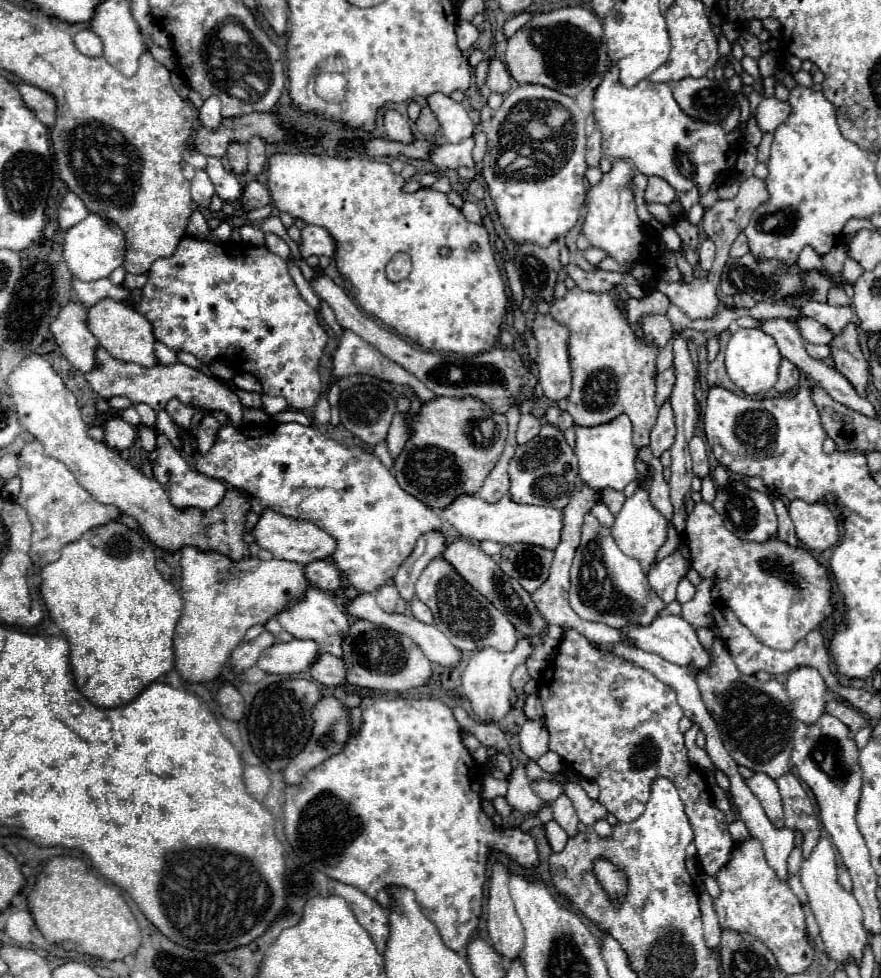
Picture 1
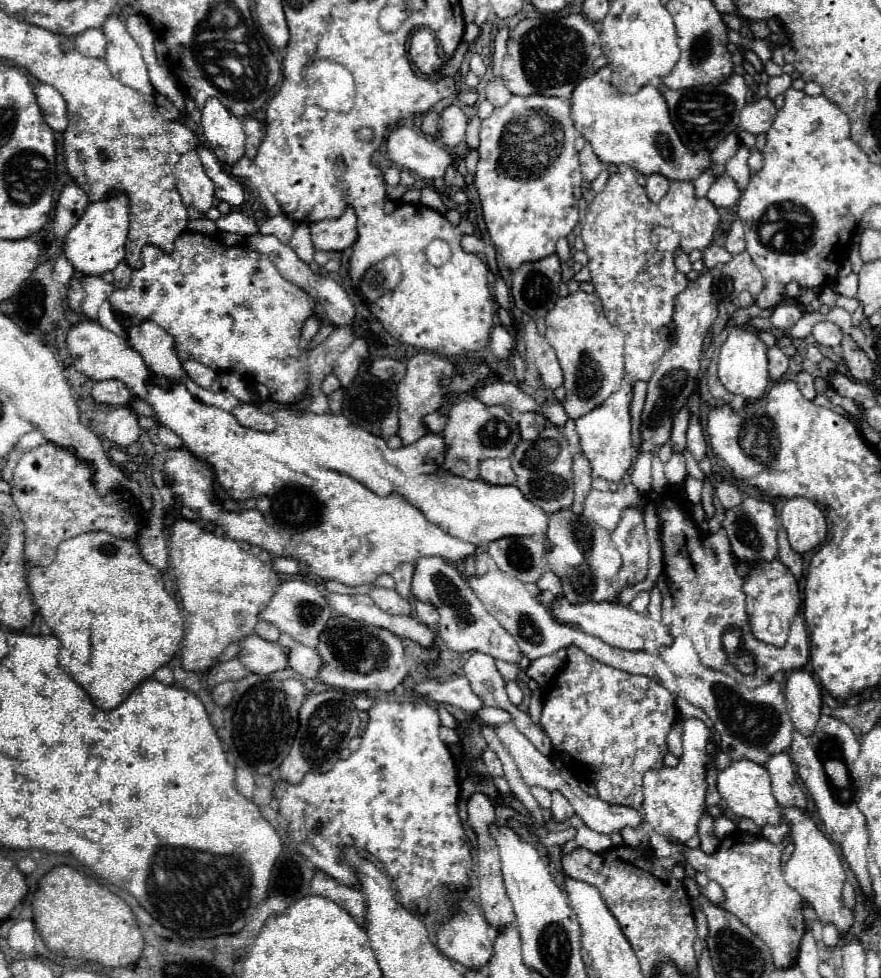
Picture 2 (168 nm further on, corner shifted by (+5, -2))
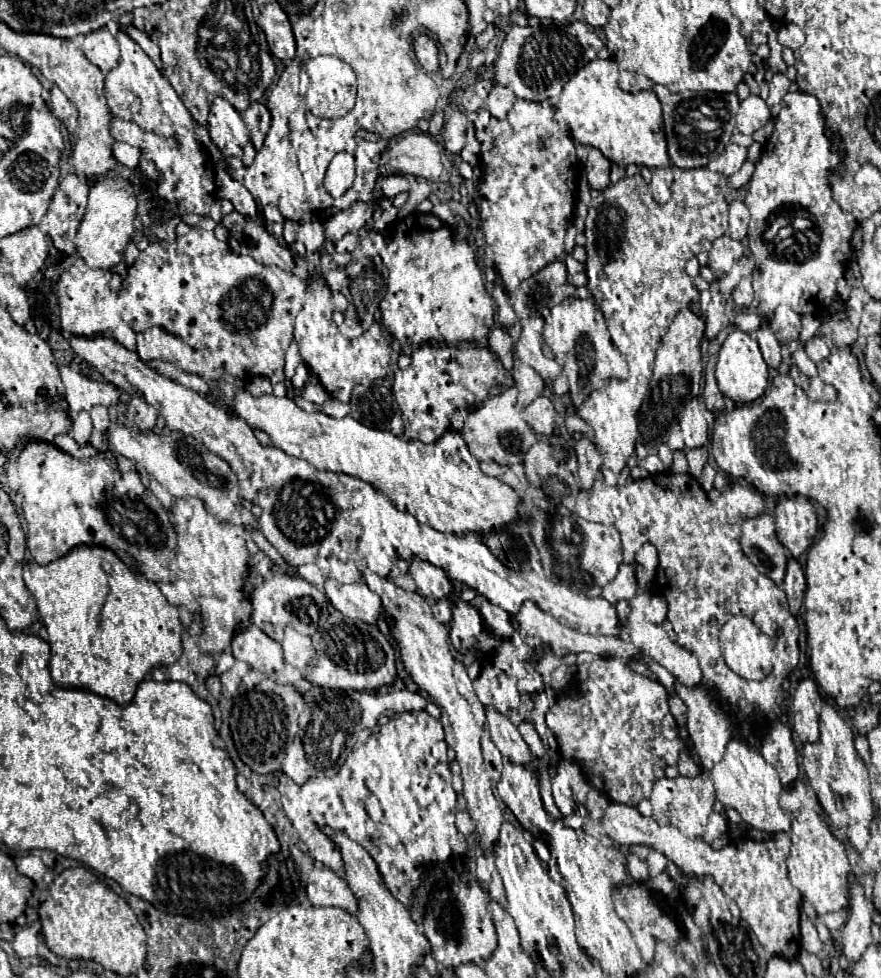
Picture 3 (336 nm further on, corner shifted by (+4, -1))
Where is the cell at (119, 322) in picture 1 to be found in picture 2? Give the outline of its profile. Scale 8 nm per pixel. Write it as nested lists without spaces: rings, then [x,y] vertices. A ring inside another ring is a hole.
[[[145,320],[135,328],[127,328],[127,334],[131,348],[135,348],[147,364],[159,372],[159,376],[167,376],[171,380],[183,380],[187,376],[181,360],[177,358],[173,336],[159,324]]]

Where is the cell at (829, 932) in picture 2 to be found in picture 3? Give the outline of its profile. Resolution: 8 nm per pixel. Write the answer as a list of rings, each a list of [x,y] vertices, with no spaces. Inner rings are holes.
[[[842,909],[842,911],[836,911],[836,913],[826,913],[826,915],[820,915],[820,919],[824,921],[824,925],[826,925],[830,931],[836,931],[836,929],[840,929],[840,927],[846,923],[848,911]]]

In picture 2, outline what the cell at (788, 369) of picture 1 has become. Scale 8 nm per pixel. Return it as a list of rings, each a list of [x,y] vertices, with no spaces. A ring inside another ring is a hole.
[[[775,346],[775,348],[767,350],[767,358],[769,358],[769,376],[771,376],[771,380],[775,380],[775,382],[781,380],[783,374],[787,372],[787,368],[789,368],[787,354],[779,346]]]

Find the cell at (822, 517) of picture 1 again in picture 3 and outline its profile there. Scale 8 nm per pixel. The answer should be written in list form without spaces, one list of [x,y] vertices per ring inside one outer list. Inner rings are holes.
[[[801,495],[780,500],[774,511],[776,533],[790,555],[796,559],[808,551],[819,533],[819,520],[812,501]]]

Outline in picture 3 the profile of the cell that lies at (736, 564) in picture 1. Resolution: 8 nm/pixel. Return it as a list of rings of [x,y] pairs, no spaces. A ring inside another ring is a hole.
[[[648,595],[648,603],[644,607],[644,617],[650,621],[650,623],[656,623],[656,625],[662,625],[662,621],[666,619],[666,613],[668,613],[668,607],[666,603],[658,597],[658,595]]]

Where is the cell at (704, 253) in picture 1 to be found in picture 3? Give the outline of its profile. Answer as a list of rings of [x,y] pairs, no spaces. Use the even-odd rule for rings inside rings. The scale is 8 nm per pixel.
[[[728,235],[720,237],[714,241],[714,247],[710,251],[710,267],[718,273],[724,275],[730,271],[730,267],[744,255],[744,247],[740,241],[730,239]]]

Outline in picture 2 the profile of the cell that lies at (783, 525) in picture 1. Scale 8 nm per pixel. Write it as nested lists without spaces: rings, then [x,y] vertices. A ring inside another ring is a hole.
[[[779,528],[777,542],[779,542],[779,556],[777,556],[777,558],[779,558],[779,560],[791,570],[791,574],[799,580],[801,574],[803,574],[803,560],[801,560],[801,554],[797,554],[797,552],[789,546],[785,528]]]

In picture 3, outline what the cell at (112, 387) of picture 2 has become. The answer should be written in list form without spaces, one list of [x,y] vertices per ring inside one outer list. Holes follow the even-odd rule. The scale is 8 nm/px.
[[[60,367],[60,377],[64,385],[64,401],[68,411],[90,411],[96,405],[114,407],[120,399],[120,391],[110,383],[98,383],[94,379],[88,379],[80,375],[74,369]]]

